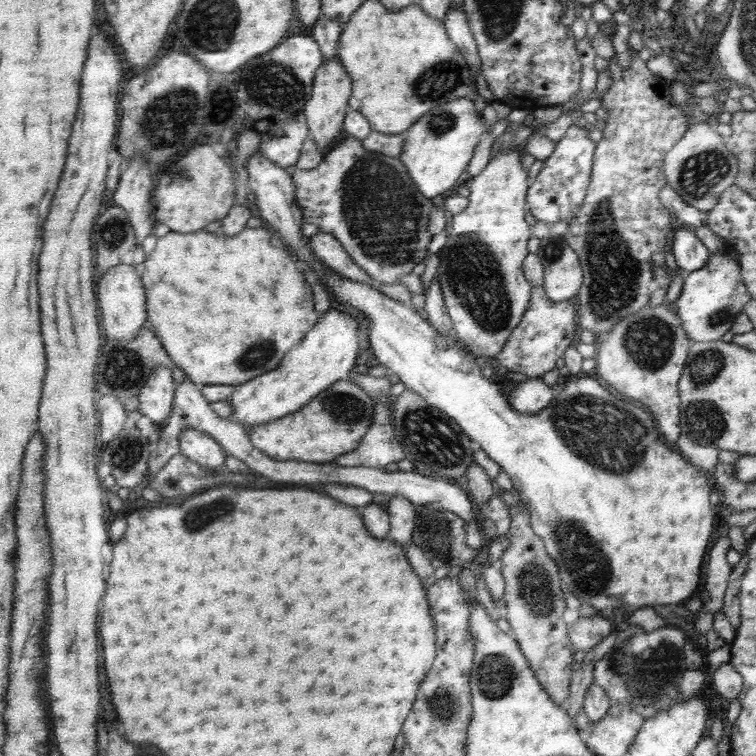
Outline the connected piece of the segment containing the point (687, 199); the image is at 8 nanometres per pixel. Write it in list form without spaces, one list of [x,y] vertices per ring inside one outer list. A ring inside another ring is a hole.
[[[703,119],[693,122],[682,139],[667,153],[663,172],[666,183],[685,205],[708,213],[718,204],[721,195],[734,185],[737,159],[728,151],[724,139]]]

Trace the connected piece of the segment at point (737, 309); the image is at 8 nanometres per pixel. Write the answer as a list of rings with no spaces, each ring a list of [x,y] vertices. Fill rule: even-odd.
[[[727,251],[711,254],[701,270],[686,273],[681,293],[673,305],[692,344],[720,340],[752,298],[742,281],[738,261],[731,258]]]

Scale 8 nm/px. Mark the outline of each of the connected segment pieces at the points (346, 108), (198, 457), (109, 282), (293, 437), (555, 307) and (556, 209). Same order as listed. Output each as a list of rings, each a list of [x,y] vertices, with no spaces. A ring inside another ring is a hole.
[[[326,58],[325,65],[318,72],[312,100],[302,106],[309,119],[311,138],[326,151],[334,148],[346,135],[345,122],[352,109],[352,82],[354,78],[348,74],[345,63],[340,58]]]
[[[188,430],[182,434],[182,452],[196,462],[219,472],[225,470],[226,448],[214,436],[202,430]]]
[[[126,262],[114,268],[108,275],[101,277],[98,296],[102,301],[103,325],[109,338],[130,342],[136,340],[149,321],[149,297],[140,268]]]
[[[352,379],[337,382],[298,413],[274,422],[252,426],[250,438],[256,448],[273,459],[334,463],[352,450],[358,450],[369,434],[377,414],[376,399]]]
[[[543,284],[533,285],[528,308],[522,314],[520,324],[508,336],[500,354],[496,354],[496,360],[509,371],[526,374],[529,378],[542,376],[556,368],[556,360],[563,356],[564,351],[579,334],[575,309],[573,300],[552,302],[547,297]]]
[[[580,122],[568,128],[566,135],[555,145],[551,156],[529,188],[529,204],[532,216],[548,224],[574,220],[579,207],[585,200],[592,177],[593,154],[596,142],[589,138],[591,128]]]

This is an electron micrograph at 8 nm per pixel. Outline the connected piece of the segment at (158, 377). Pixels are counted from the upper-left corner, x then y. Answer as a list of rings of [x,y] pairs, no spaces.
[[[158,366],[139,396],[139,411],[155,424],[166,426],[175,408],[178,382],[168,366]]]

